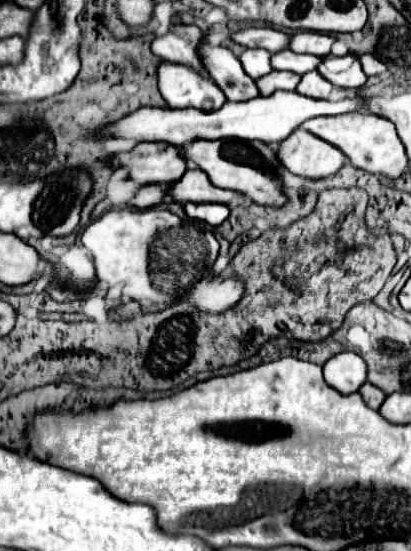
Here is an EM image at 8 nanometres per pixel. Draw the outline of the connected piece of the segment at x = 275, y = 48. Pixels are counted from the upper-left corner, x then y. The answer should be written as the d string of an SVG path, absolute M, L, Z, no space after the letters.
M263 26L263 28L241 30L241 32L233 34L231 40L235 40L237 44L241 44L245 48L265 48L265 50L277 54L281 50L289 50L291 36L285 34L285 32L279 32L275 28Z

